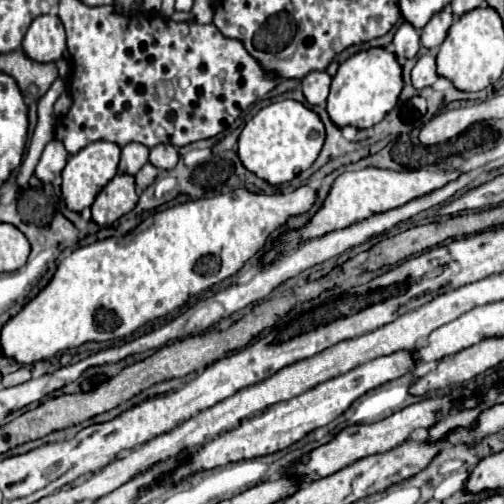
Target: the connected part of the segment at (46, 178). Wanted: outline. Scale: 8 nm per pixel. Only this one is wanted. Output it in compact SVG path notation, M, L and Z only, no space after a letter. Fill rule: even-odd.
M54 139L46 145L46 149L44 149L44 153L36 165L34 175L42 183L54 183L60 177L66 161L68 161L68 151L64 149L64 145L60 141Z

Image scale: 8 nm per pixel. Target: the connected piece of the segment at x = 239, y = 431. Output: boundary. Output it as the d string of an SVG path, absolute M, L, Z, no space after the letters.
M396 351L392 355L384 355L378 359L372 359L368 363L358 365L356 369L338 375L334 379L328 379L324 383L320 383L318 387L290 399L290 401L282 401L276 403L272 407L268 407L266 411L262 411L260 415L254 415L252 419L244 419L240 423L240 427L226 431L218 437L214 437L212 441L204 443L200 449L194 451L194 455L190 457L188 463L184 463L182 467L178 467L172 475L168 475L166 479L162 479L160 485L166 485L174 479L184 477L190 471L200 471L200 469L214 469L214 467L222 467L226 463L232 461L242 461L242 459L252 459L252 457L262 457L262 455L270 455L276 451L282 451L290 445L294 445L296 441L300 441L304 435L308 435L310 431L328 425L330 421L334 421L336 417L340 417L358 397L362 397L364 393L368 393L370 389L384 385L392 379L398 379L402 375L406 375L408 371L414 369L414 357L412 351Z

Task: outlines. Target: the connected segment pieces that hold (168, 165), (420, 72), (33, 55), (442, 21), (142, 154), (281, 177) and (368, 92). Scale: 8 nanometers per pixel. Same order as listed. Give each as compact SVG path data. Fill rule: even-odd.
M164 143L164 145L156 145L154 149L150 149L150 163L156 169L166 169L170 171L172 167L176 167L178 163L178 151L176 147Z
M424 55L416 61L414 69L412 69L412 85L418 89L430 87L434 85L434 81L438 79L436 75L436 59L432 55Z
M54 13L34 19L24 37L22 51L26 53L26 57L38 63L58 61L66 51L66 35L62 21Z
M446 7L442 9L438 15L434 15L434 19L430 19L430 23L422 29L420 33L420 45L426 47L426 49L434 49L438 45L442 45L442 41L446 39L448 35L448 29L454 21L454 15L452 11Z
M130 143L130 145L122 147L118 173L136 175L140 171L140 167L146 163L148 163L148 149L142 143Z
M284 99L260 109L242 129L238 137L238 157L242 165L270 185L292 181L300 171L306 171L318 157L324 145L324 125L320 117L306 105Z
M372 47L368 51L352 55L338 67L338 73L332 79L326 111L330 121L340 129L346 125L352 125L356 129L368 129L386 117L386 113L396 105L400 91L402 67L398 65L394 53L388 53L380 47Z

